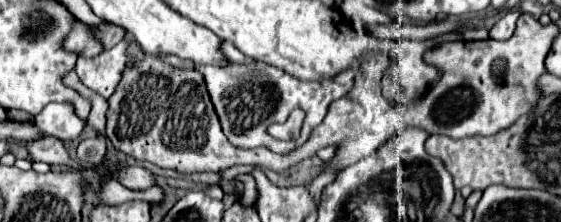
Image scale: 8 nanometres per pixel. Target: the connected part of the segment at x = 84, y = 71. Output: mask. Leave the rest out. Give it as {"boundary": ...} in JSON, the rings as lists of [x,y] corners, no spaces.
{"boundary":[[[134,40],[120,42],[116,48],[106,50],[94,58],[80,58],[76,64],[76,74],[96,94],[110,98],[114,94],[114,88],[122,80],[122,72],[128,62],[134,62],[134,58],[128,54],[128,48]]]}

